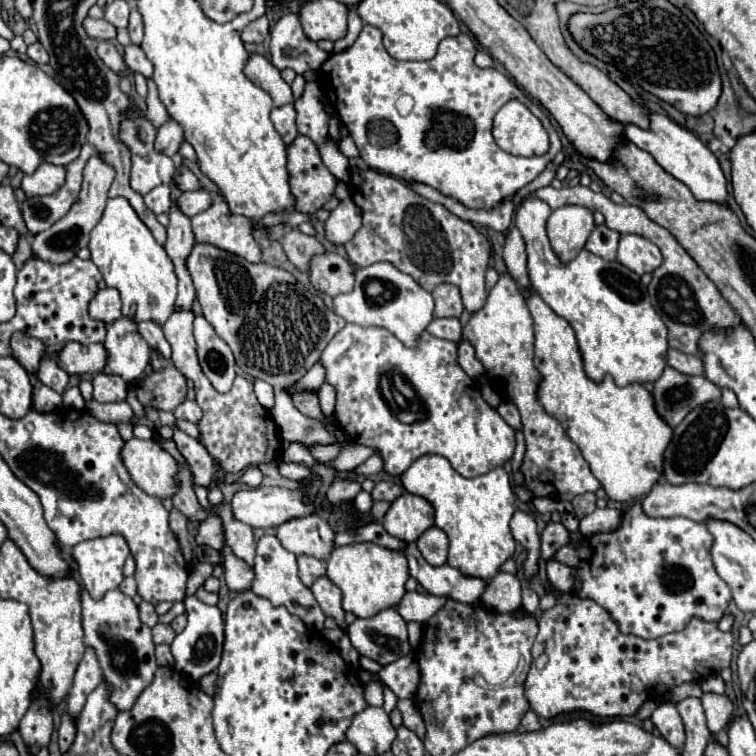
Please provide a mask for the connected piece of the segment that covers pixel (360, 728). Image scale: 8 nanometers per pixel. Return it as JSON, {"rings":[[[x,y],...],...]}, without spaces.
{"rings":[[[365,707],[351,719],[345,737],[357,747],[359,753],[379,755],[391,749],[391,743],[397,735],[383,707]]]}

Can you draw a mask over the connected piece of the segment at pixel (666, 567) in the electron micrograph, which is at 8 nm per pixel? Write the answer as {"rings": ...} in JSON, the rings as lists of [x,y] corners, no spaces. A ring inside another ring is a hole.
{"rings":[[[637,501],[629,511],[625,511],[623,521],[615,531],[585,537],[577,545],[565,545],[555,553],[555,561],[561,561],[577,571],[575,595],[593,599],[605,607],[609,615],[619,623],[623,633],[655,639],[681,631],[693,617],[703,621],[719,621],[723,617],[731,601],[731,589],[713,567],[709,553],[711,543],[713,537],[709,535],[705,523],[697,523],[687,517],[653,519],[643,513],[641,503]]]}

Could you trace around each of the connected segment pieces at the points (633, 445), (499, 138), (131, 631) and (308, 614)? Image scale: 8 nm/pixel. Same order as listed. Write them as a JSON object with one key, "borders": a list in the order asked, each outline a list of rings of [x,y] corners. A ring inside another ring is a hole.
{"borders":[[[[531,291],[531,295],[527,297],[527,307],[531,311],[533,327],[535,327],[533,365],[543,377],[537,385],[537,399],[541,407],[561,423],[569,439],[581,449],[581,455],[591,465],[593,475],[599,479],[609,499],[629,501],[629,499],[639,499],[647,495],[651,487],[661,479],[663,451],[669,445],[669,439],[673,435],[673,429],[655,413],[651,393],[641,383],[617,387],[611,377],[605,377],[601,383],[595,383],[593,379],[589,379],[583,371],[579,345],[571,325],[563,317],[559,317],[535,291]]],[[[519,101],[505,103],[505,107],[501,107],[501,111],[495,115],[493,137],[495,137],[495,143],[511,155],[533,157],[533,155],[543,155],[549,149],[549,137],[547,137],[547,131],[541,127],[541,121]]],[[[81,585],[81,607],[85,645],[93,647],[97,653],[105,683],[109,683],[109,699],[113,699],[117,711],[129,711],[137,695],[141,695],[141,691],[153,681],[157,671],[151,629],[139,621],[139,611],[133,599],[119,589],[107,591],[99,601],[95,601]]],[[[263,535],[259,541],[257,541],[257,555],[255,555],[255,581],[251,585],[251,591],[255,595],[261,595],[265,599],[269,599],[275,607],[283,605],[287,607],[287,611],[291,615],[297,615],[307,627],[311,629],[317,629],[321,631],[323,629],[323,621],[325,621],[325,615],[319,607],[319,603],[315,601],[313,593],[309,587],[305,587],[297,575],[297,561],[295,561],[295,555],[291,551],[287,551],[281,541],[275,537],[275,535]]]]}

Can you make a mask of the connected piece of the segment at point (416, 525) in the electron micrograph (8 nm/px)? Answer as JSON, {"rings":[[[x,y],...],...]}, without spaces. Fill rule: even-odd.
{"rings":[[[403,493],[391,503],[391,509],[383,519],[383,527],[389,535],[415,543],[423,531],[433,527],[433,517],[435,511],[427,499]]]}

